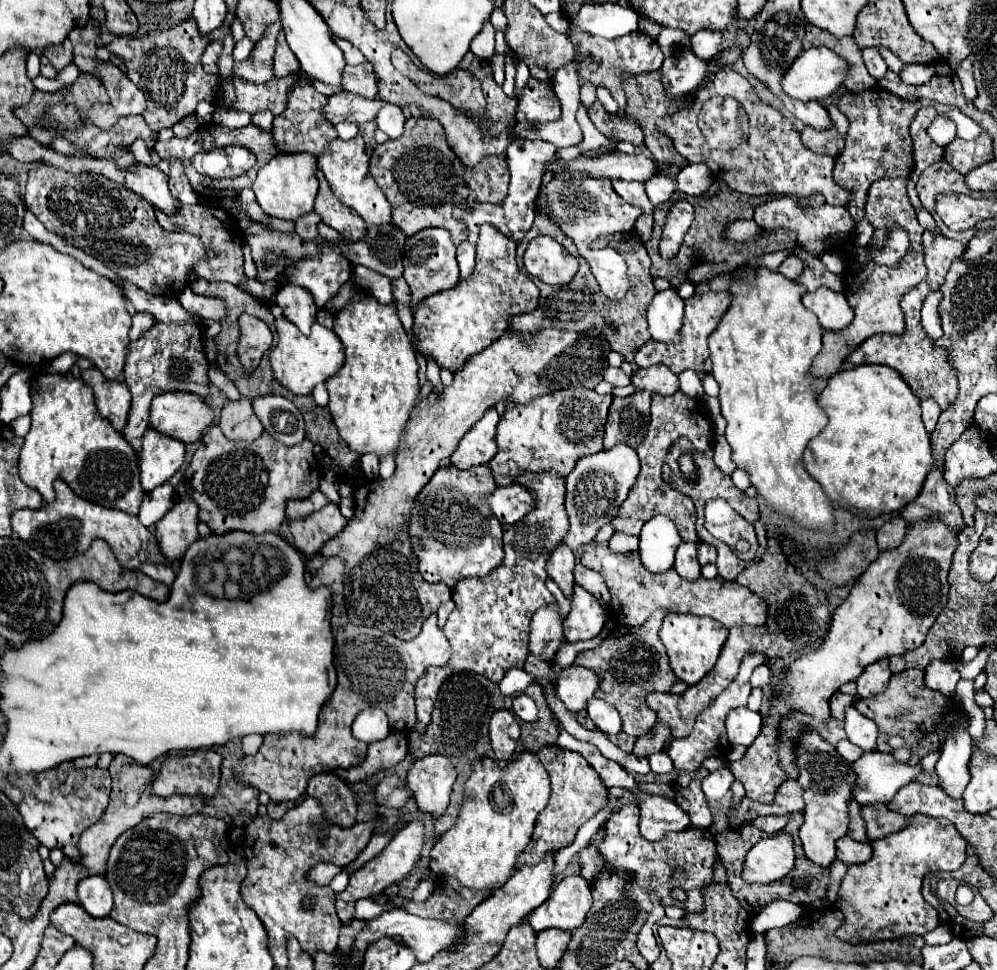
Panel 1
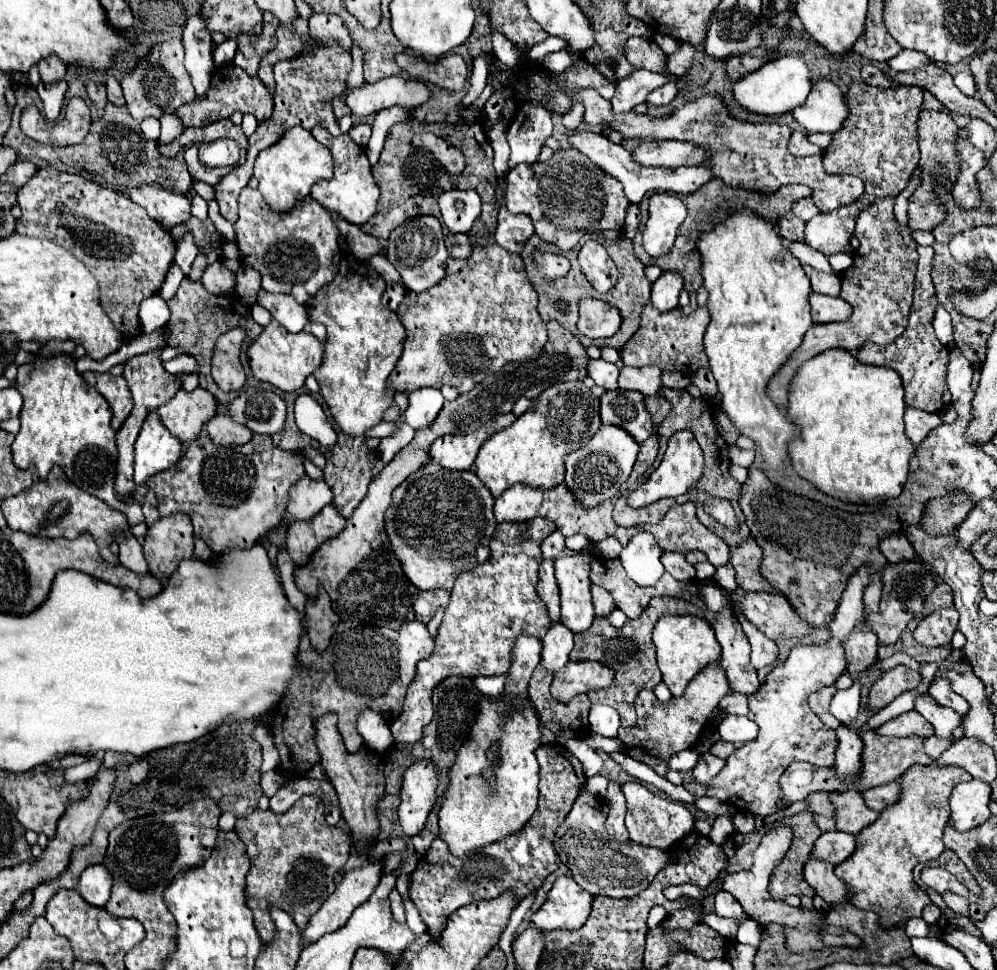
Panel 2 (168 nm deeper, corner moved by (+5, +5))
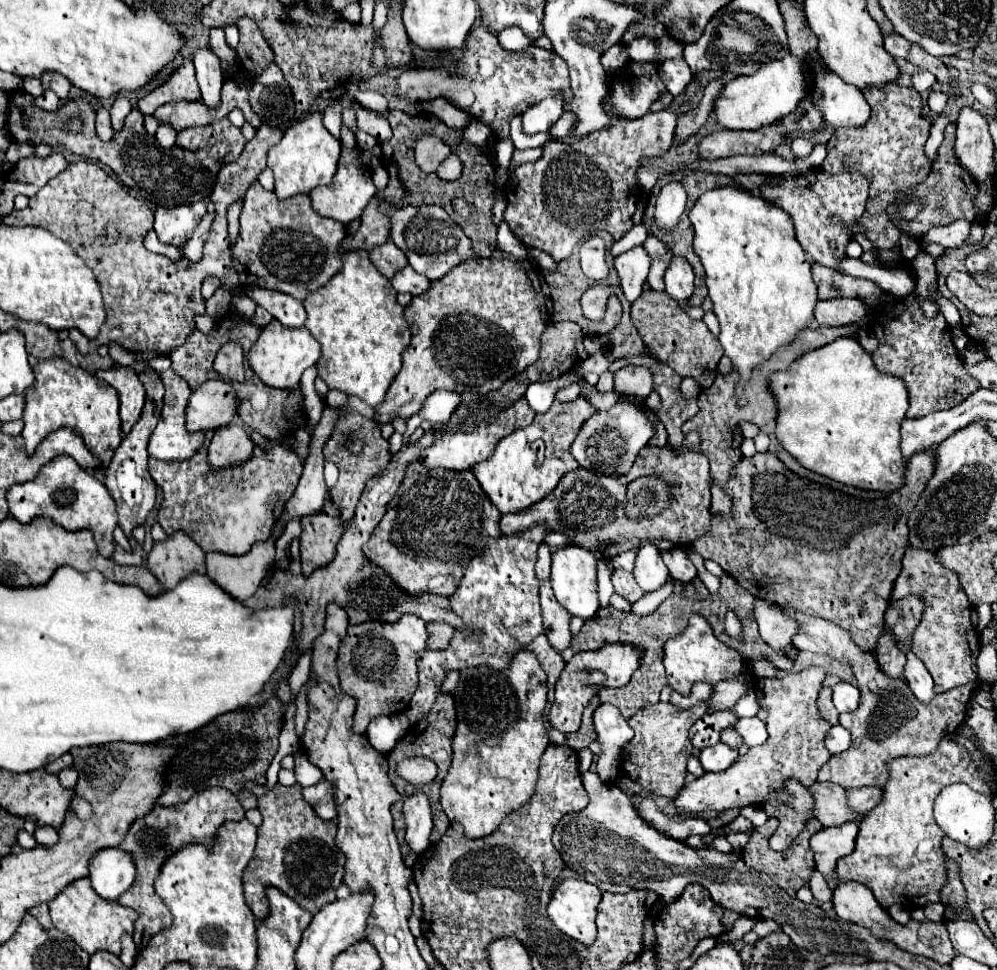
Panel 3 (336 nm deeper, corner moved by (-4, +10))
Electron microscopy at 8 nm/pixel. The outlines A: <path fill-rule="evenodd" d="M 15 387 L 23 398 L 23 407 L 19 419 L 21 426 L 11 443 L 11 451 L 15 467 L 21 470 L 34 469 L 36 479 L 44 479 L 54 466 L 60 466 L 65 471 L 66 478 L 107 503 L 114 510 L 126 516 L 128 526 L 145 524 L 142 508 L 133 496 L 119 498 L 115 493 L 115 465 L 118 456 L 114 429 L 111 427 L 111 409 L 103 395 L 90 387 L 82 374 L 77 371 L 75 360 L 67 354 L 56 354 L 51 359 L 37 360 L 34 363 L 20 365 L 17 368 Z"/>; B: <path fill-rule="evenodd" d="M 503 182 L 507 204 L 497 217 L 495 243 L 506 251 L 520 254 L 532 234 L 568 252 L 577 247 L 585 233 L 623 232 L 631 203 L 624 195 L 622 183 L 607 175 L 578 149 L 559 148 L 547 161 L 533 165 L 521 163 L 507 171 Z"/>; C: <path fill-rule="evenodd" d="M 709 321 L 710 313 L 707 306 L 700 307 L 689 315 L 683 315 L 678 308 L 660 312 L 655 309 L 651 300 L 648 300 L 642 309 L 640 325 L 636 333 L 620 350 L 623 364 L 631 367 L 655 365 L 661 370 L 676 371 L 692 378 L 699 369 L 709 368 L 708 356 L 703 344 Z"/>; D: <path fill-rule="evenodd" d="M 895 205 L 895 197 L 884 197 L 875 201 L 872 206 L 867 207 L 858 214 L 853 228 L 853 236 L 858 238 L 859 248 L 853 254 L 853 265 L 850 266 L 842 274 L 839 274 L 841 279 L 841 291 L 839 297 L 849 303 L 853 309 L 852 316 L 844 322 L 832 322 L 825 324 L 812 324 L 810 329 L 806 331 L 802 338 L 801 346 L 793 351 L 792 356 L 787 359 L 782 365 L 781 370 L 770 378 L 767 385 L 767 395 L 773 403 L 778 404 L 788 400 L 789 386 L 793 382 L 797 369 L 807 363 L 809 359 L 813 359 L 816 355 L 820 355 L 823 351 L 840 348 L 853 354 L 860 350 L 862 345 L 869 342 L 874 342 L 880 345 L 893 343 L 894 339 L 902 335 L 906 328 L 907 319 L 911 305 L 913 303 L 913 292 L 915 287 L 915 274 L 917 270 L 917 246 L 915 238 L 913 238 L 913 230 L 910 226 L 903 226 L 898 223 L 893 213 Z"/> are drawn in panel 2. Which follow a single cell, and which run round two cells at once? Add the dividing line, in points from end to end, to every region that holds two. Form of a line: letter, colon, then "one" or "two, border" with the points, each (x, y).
A: one
B: two, border (506, 205), (513, 213), (525, 214), (531, 221), (535, 233)
C: one
D: one

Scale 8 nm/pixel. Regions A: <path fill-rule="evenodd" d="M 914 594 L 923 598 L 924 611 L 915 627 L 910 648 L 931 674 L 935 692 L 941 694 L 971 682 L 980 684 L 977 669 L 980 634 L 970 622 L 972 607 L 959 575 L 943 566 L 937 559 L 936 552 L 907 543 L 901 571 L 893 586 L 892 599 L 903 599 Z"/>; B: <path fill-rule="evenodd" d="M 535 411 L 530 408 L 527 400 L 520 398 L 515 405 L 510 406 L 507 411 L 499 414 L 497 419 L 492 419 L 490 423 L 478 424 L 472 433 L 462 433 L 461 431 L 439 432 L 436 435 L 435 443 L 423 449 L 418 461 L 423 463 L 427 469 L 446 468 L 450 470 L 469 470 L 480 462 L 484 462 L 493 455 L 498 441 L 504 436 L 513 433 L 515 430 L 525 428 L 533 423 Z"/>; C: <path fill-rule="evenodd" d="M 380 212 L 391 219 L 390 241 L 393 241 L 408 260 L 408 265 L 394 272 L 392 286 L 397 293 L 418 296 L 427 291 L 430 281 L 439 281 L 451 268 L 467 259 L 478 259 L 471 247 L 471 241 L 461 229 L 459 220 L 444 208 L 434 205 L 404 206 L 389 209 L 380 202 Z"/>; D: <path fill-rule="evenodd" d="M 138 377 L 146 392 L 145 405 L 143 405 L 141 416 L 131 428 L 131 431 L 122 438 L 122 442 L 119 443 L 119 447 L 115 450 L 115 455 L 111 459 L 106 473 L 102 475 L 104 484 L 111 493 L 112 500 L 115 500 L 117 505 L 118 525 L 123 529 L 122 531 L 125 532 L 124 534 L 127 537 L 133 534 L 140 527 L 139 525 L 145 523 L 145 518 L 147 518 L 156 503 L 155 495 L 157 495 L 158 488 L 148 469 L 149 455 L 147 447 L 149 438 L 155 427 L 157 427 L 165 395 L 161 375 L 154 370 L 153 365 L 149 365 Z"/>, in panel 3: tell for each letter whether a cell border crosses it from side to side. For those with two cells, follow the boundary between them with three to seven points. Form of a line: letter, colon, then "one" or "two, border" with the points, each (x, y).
A: one
B: one
C: two, border (408, 265), (419, 273), (430, 280)
D: one

